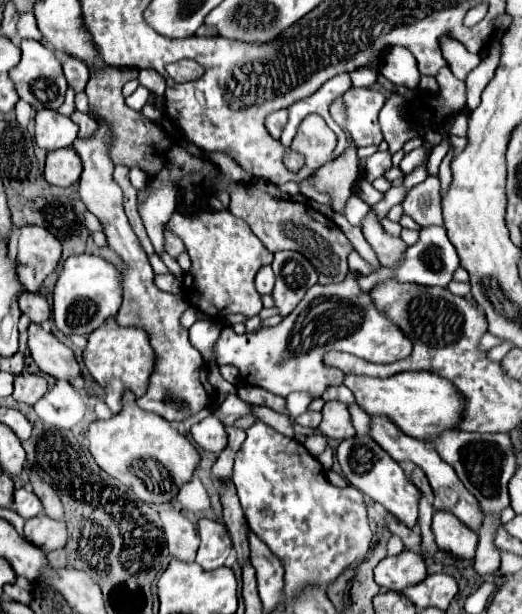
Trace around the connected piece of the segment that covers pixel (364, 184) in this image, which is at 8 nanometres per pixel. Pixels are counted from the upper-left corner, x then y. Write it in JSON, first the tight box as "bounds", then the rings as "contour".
{"bounds":[354,179,384,206],"contour":[[[360,179],[357,182],[354,193],[358,193],[357,195],[370,206],[375,205],[384,197],[383,193],[376,190],[372,184],[365,179]]]}

